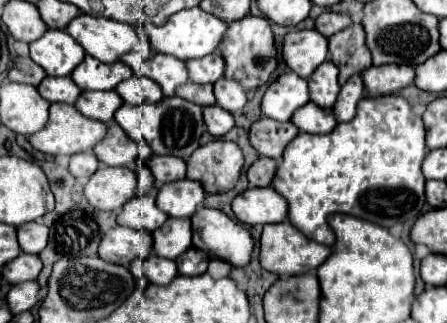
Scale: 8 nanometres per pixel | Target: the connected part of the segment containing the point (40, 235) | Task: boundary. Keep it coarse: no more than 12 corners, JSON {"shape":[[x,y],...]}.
{"shape":[[42,221],[20,225],[24,253],[40,253],[48,245]]}

